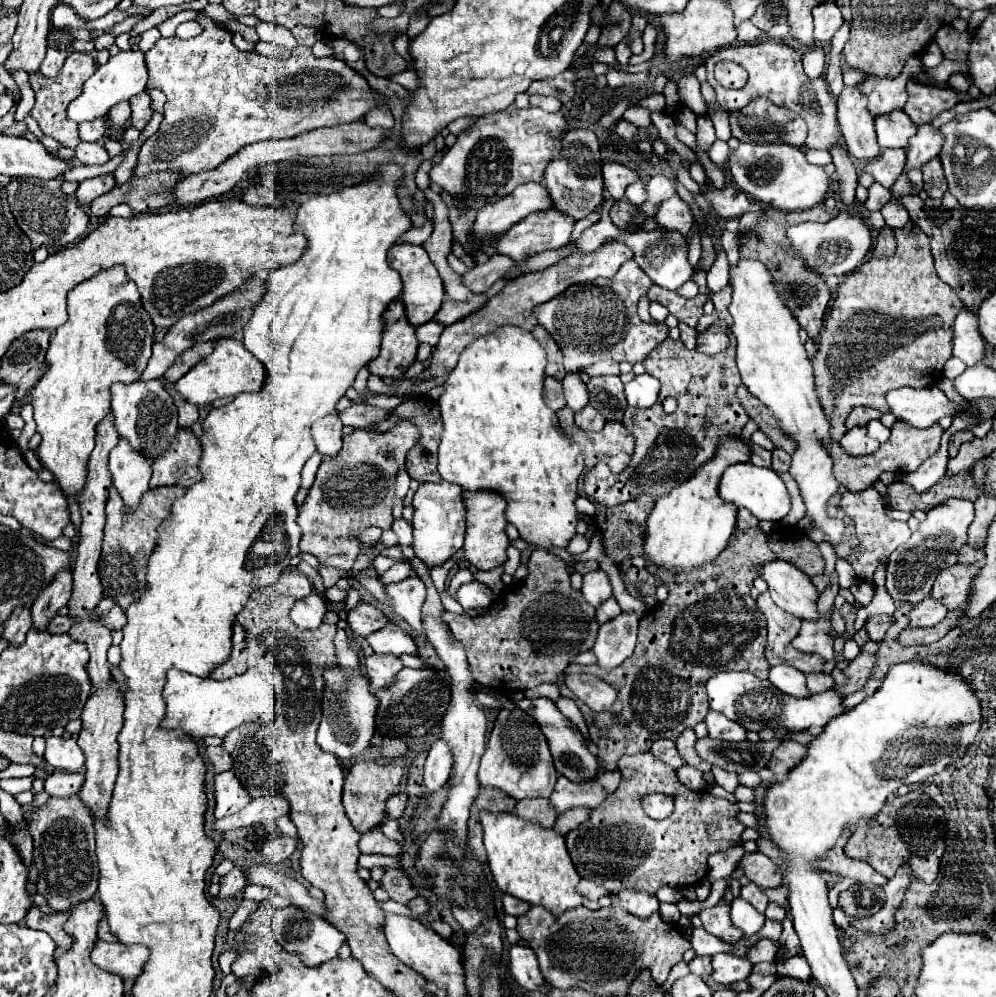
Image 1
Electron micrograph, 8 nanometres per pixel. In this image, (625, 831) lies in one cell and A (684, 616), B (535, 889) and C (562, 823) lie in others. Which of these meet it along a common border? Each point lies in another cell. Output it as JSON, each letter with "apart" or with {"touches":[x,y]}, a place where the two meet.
{"A":{"touches":[630,755]},"B":{"touches":[570,858]},"C":{"touches":[580,824]}}

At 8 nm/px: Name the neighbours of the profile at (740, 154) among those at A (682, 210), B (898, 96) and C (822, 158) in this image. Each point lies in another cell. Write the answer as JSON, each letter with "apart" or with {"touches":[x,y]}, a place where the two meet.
{"A":"apart","B":"apart","C":{"touches":[809,161]}}

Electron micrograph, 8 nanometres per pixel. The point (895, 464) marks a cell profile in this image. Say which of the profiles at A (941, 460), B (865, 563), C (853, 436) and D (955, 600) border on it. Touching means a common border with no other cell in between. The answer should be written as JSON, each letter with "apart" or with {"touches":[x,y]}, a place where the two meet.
{"A":{"touches":[926,458]},"B":{"touches":[860,491]},"C":{"touches":[856,455]},"D":"apart"}

